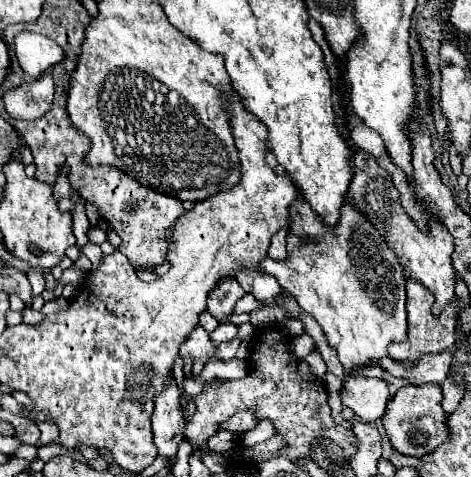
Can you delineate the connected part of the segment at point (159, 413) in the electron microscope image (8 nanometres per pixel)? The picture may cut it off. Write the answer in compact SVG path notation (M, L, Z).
M175 380L155 398L153 412L153 440L159 450L159 456L173 458L177 454L177 446L183 440L183 410L181 410L181 394Z

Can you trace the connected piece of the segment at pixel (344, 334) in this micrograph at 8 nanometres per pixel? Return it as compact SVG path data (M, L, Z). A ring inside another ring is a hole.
M297 196L295 204L291 204L291 212L293 222L289 224L287 258L277 260L275 266L271 266L271 258L267 258L261 270L275 276L279 284L295 296L301 310L319 322L345 370L355 370L357 366L387 356L387 346L407 336L407 278L403 264L395 252L391 252L389 244L385 244L379 228L373 228L351 200L343 202L341 218L333 226L325 226L323 220L307 208L303 196Z

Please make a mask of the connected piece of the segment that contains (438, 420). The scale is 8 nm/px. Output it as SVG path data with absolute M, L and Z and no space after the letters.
M423 384L423 386L403 386L389 402L383 414L383 426L391 440L393 450L405 456L421 458L427 452L433 452L439 444L447 440L447 416L441 408L441 386Z

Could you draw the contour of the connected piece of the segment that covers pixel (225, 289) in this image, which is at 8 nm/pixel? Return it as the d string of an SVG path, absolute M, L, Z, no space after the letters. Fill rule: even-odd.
M223 280L223 284L219 284L219 288L215 288L209 294L207 300L207 310L211 316L215 316L217 320L225 320L227 316L233 314L235 302L245 296L245 290L239 286L237 280Z

